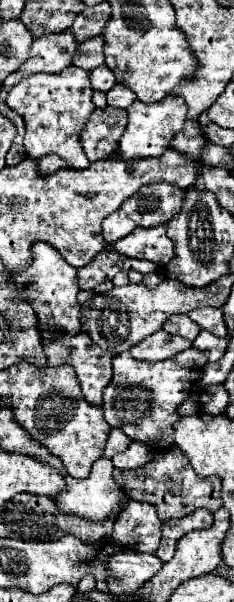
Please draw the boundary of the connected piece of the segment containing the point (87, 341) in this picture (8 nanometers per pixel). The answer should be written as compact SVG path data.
M60 333L56 339L42 343L42 347L44 347L44 353L46 353L48 365L50 365L50 363L54 363L54 365L60 365L60 363L72 365L74 371L76 371L76 377L78 377L78 381L80 381L84 399L86 399L88 403L92 403L92 405L102 407L102 391L104 391L104 387L108 385L110 375L112 375L112 353L100 349L100 347L98 347L96 343L92 343L92 339L90 339L88 335L84 335L84 333L80 333L80 335L64 335L64 333Z

